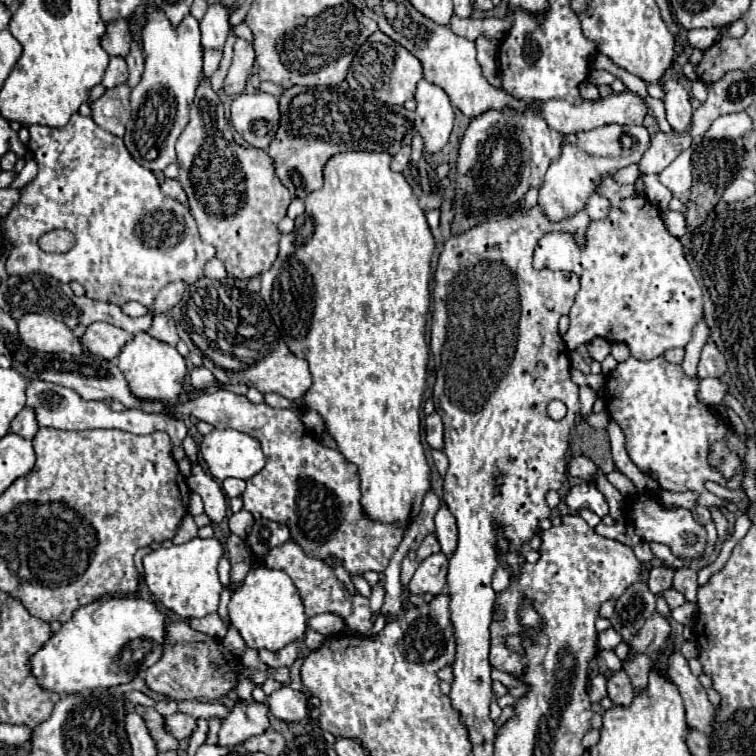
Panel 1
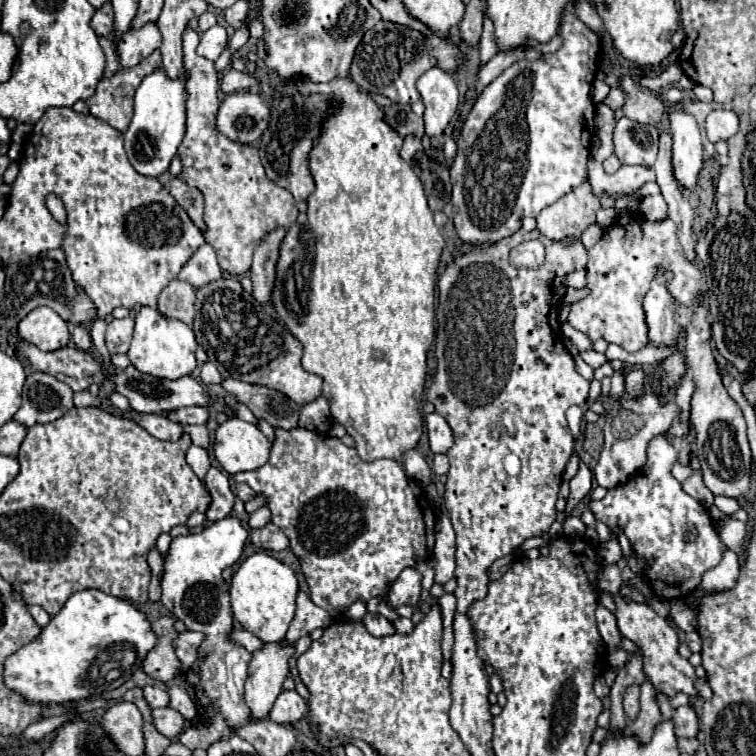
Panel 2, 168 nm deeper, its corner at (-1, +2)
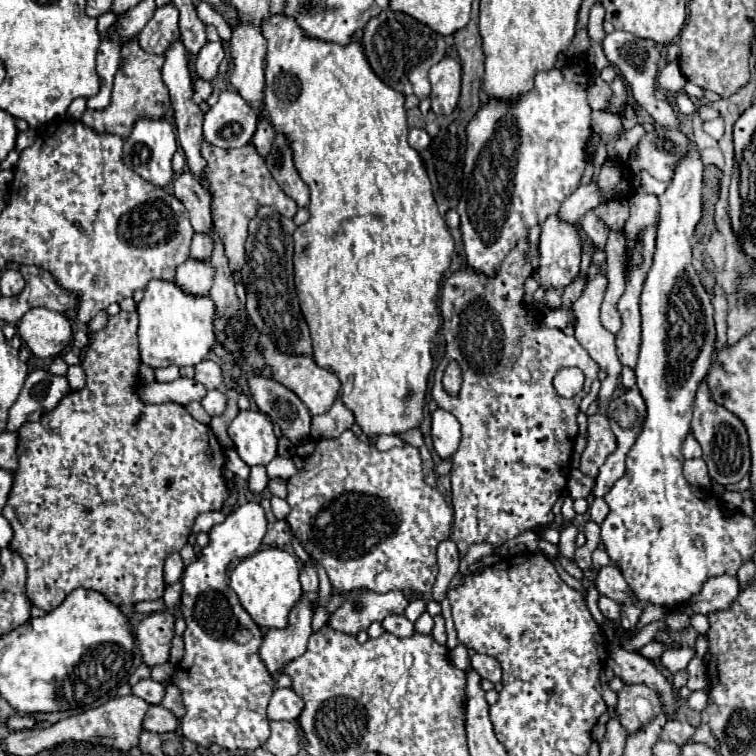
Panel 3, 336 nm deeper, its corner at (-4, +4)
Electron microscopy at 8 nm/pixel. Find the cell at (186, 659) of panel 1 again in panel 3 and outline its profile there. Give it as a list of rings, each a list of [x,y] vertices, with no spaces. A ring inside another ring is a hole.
[[[157,611],[145,617],[133,631],[135,645],[141,651],[141,659],[145,665],[155,667],[169,659],[173,631],[173,615],[169,611]]]

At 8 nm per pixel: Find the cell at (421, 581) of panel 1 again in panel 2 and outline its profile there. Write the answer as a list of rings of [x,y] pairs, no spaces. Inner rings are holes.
[[[404,569],[394,585],[390,585],[388,603],[390,605],[410,605],[416,607],[422,593],[422,575],[416,569]]]

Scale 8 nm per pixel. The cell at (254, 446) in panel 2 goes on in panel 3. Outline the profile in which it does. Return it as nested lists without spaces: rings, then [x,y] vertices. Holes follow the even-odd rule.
[[[239,411],[229,425],[229,435],[237,447],[239,457],[249,465],[267,465],[277,455],[277,437],[271,419],[259,411]]]

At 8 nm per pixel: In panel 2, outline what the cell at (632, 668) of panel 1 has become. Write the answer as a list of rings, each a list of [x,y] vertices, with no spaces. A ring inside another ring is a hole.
[[[644,681],[642,683],[642,697],[640,697],[640,713],[638,717],[632,721],[632,725],[628,727],[640,741],[650,741],[652,729],[656,727],[656,723],[662,721],[662,713],[658,707],[658,691],[654,689],[652,681]]]

